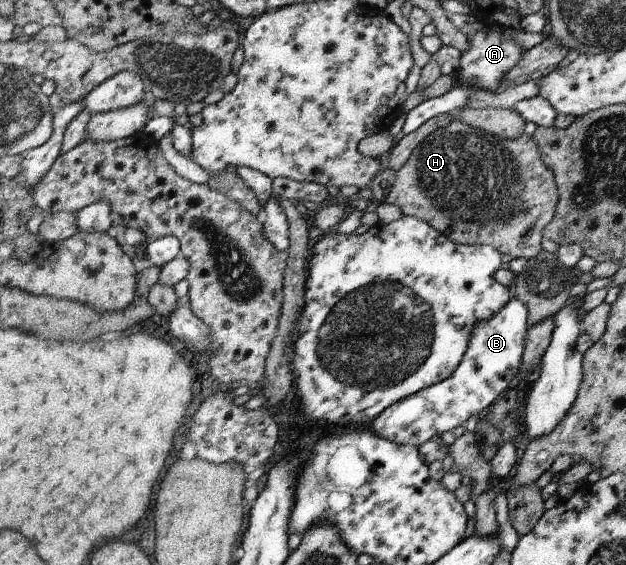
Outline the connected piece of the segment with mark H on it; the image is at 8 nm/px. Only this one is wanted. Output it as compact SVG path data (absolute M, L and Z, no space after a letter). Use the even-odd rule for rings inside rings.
M460 119L450 121L444 129L424 139L410 154L406 163L396 172L396 179L394 181L395 183L384 201L398 205L404 216L414 216L415 218L425 220L455 244L488 244L493 248L497 248L499 252L506 253L506 255L510 255L513 258L525 257L526 259L530 259L540 254L540 241L542 241L542 234L544 233L542 229L545 229L553 221L554 217L556 217L557 203L560 201L560 192L557 190L556 177L553 174L553 170L542 159L537 140L525 133L518 136L515 140L493 137L484 130L464 124Z

